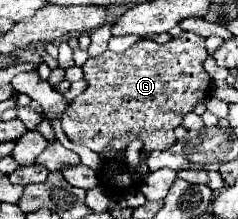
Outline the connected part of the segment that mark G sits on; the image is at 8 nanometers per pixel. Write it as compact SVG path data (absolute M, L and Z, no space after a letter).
M183 32L181 36L171 38L165 44L139 40L121 54L107 50L97 58L89 58L81 66L83 80L87 82L87 90L75 100L71 100L67 110L63 112L61 116L63 132L71 142L79 142L91 148L95 154L101 154L105 148L111 148L115 154L119 154L121 150L127 150L133 138L143 140L141 154L149 154L151 150L171 148L177 142L173 130L181 124L183 116L187 112L193 112L195 104L211 94L211 78L203 68L205 58L207 58L205 38L193 32Z

